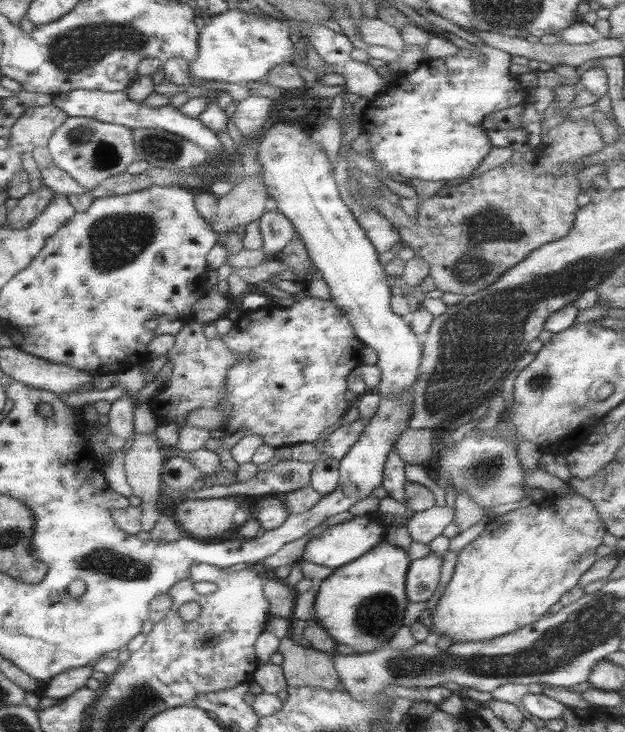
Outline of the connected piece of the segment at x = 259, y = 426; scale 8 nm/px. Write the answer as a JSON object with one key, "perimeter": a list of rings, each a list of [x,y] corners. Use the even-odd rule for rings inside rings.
{"perimeter":[[[305,297],[297,299],[294,305],[290,307],[281,307],[277,305],[266,306],[260,311],[245,312],[236,321],[227,334],[220,335],[220,339],[224,345],[228,346],[228,350],[235,355],[238,360],[228,370],[226,374],[226,386],[224,386],[224,396],[218,404],[214,406],[214,410],[224,413],[224,424],[220,426],[220,430],[226,434],[244,433],[257,434],[262,438],[262,444],[278,449],[279,447],[292,446],[303,442],[314,442],[319,436],[332,425],[343,421],[346,408],[348,408],[348,376],[362,364],[362,350],[364,345],[358,341],[358,337],[354,334],[354,329],[349,320],[336,308],[336,305],[330,300],[323,300],[316,297]]]}

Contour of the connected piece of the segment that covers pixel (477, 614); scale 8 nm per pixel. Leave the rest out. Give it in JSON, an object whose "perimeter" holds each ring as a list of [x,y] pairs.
{"perimeter":[[[570,482],[566,483],[568,488],[571,490],[570,494],[566,497],[560,498],[544,498],[541,502],[531,503],[524,508],[518,508],[509,511],[505,514],[496,516],[496,519],[490,521],[484,528],[483,532],[476,537],[470,544],[467,544],[457,555],[457,563],[455,566],[455,573],[452,574],[451,580],[446,585],[444,594],[440,596],[437,605],[434,610],[430,613],[432,616],[432,632],[438,634],[438,636],[449,636],[453,644],[460,642],[484,642],[486,640],[492,640],[493,638],[506,635],[520,628],[533,624],[535,620],[542,618],[546,613],[549,612],[550,606],[554,606],[559,602],[560,597],[568,592],[571,588],[578,585],[578,580],[586,570],[588,570],[596,560],[596,548],[602,544],[602,537],[607,532],[607,527],[603,525],[602,519],[598,516],[597,510],[594,505],[584,499],[582,495],[576,493]]]}

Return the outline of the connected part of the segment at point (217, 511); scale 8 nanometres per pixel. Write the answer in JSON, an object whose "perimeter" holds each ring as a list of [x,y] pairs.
{"perimeter":[[[234,498],[182,501],[173,517],[187,536],[210,538],[220,536],[235,527],[234,512],[238,510]]]}

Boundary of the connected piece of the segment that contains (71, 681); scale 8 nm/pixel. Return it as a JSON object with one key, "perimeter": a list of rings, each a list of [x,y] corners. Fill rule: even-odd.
{"perimeter":[[[87,665],[61,672],[46,682],[40,697],[64,699],[79,688],[86,687],[91,676],[95,676],[95,670]]]}

